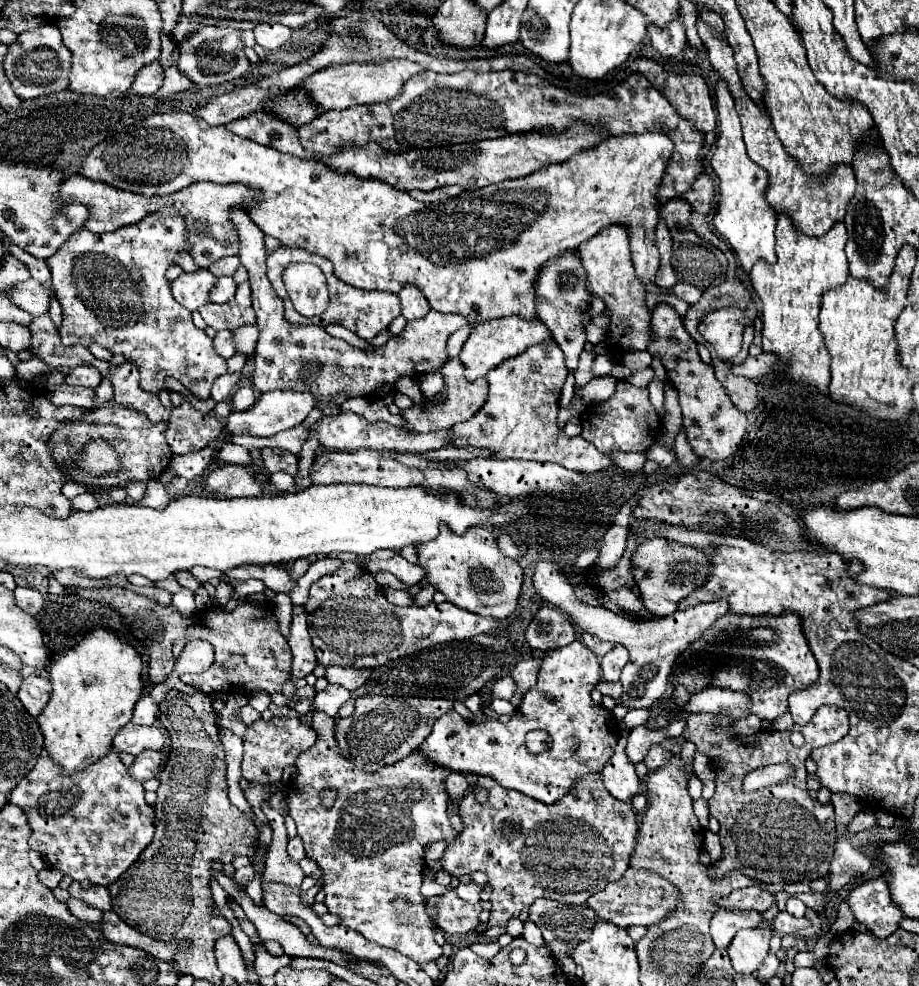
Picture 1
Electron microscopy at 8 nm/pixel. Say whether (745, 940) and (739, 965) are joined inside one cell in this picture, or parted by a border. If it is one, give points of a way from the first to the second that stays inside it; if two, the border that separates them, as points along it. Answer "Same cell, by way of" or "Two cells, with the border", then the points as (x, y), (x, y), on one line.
Same cell, by way of (741, 964)

